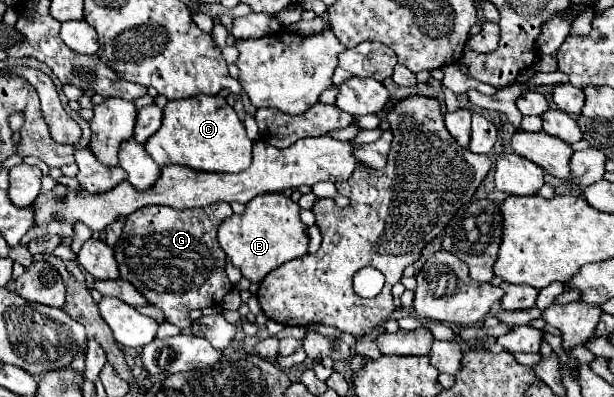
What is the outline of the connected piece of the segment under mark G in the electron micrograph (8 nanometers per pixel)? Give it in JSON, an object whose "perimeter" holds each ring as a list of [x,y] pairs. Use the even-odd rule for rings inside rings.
{"perimeter":[[[229,203],[187,211],[151,205],[131,213],[125,219],[123,235],[113,247],[119,277],[133,283],[151,305],[159,307],[167,323],[183,331],[191,329],[189,311],[215,307],[233,289],[225,275],[227,257],[217,241],[217,227],[231,213]]]}

